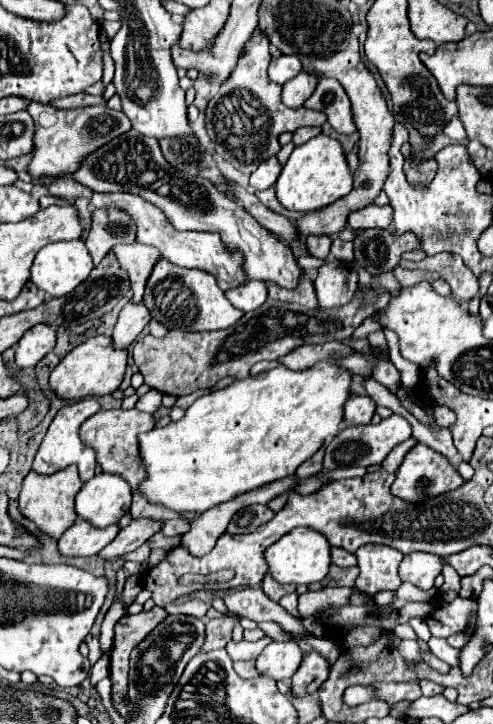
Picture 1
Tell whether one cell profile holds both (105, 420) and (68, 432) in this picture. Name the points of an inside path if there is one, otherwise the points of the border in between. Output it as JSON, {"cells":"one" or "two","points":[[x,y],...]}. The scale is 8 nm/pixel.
{"cells":"two","points":[[97,464],[96,452],[81,440],[79,432],[84,421],[87,421],[92,415],[102,410]]}

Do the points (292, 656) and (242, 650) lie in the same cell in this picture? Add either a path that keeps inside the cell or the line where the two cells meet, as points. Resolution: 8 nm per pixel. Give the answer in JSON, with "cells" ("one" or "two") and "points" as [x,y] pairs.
{"cells":"two","points":[[255,660],[259,657],[259,654],[264,650],[264,647],[266,647],[266,645],[269,645],[273,641]]}

